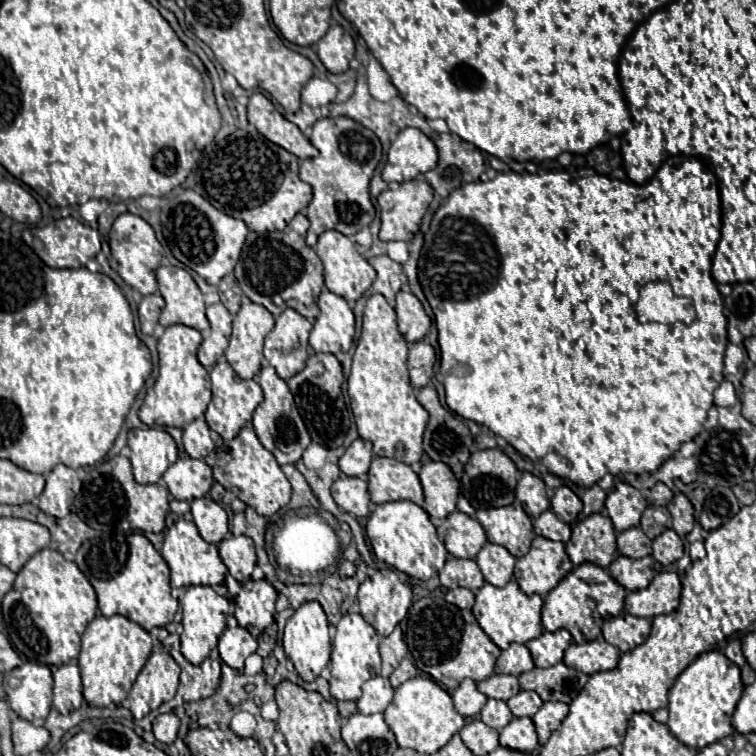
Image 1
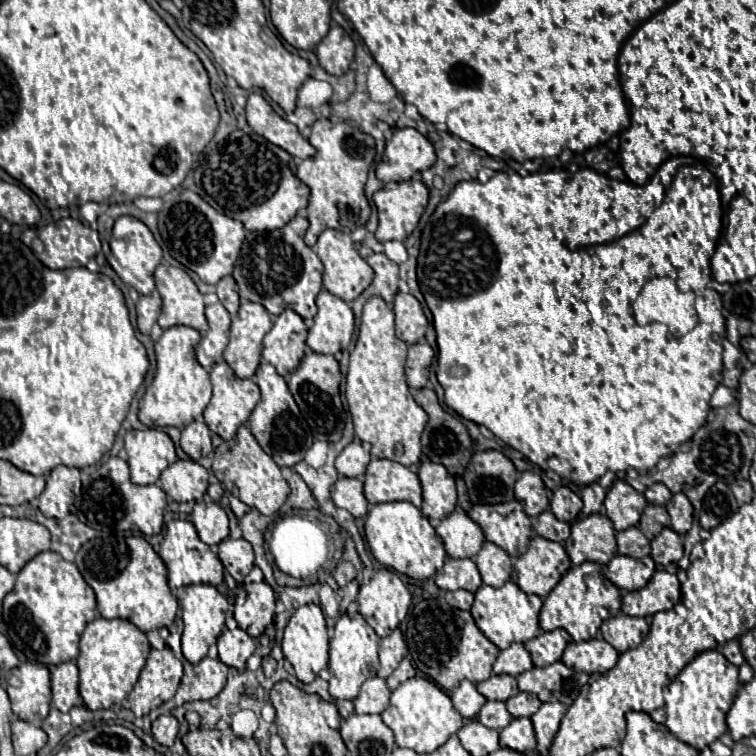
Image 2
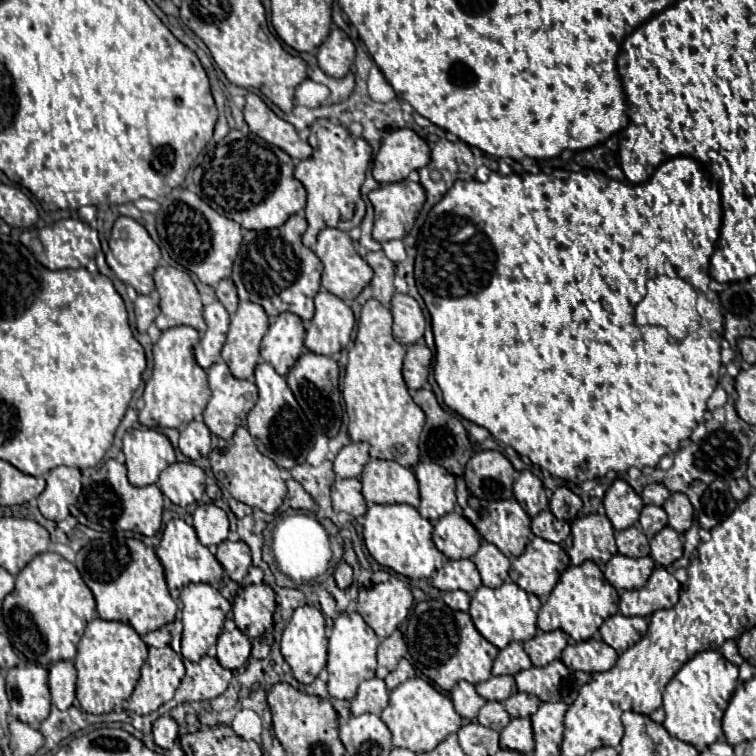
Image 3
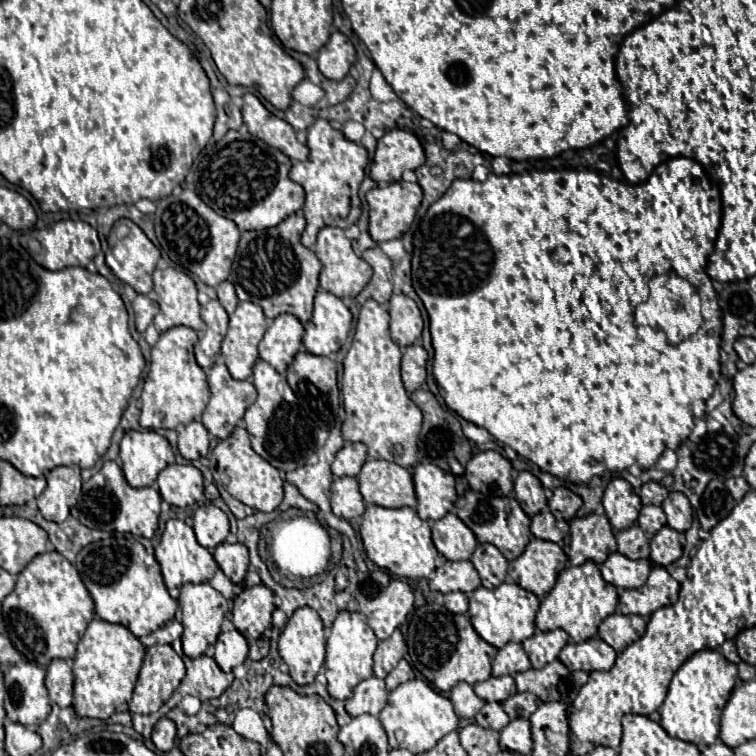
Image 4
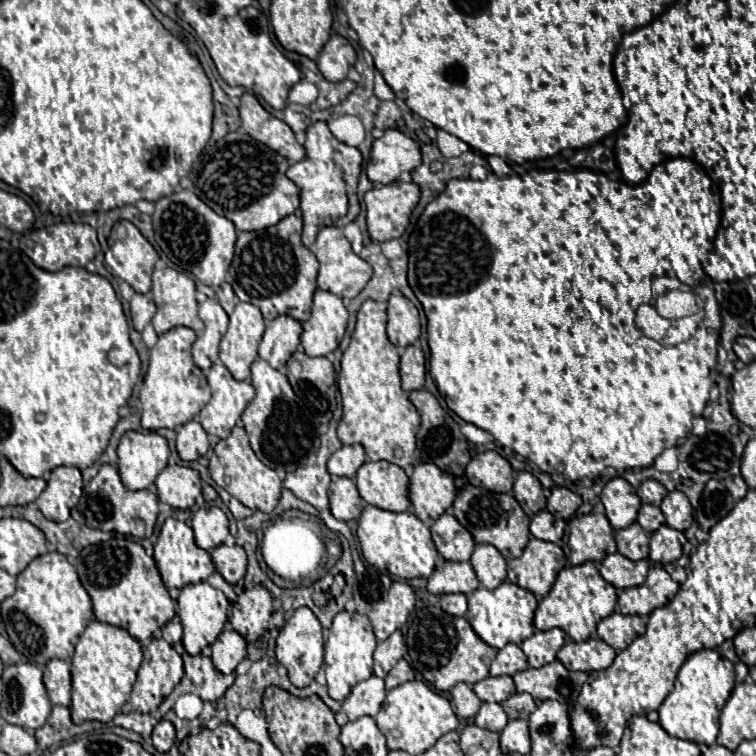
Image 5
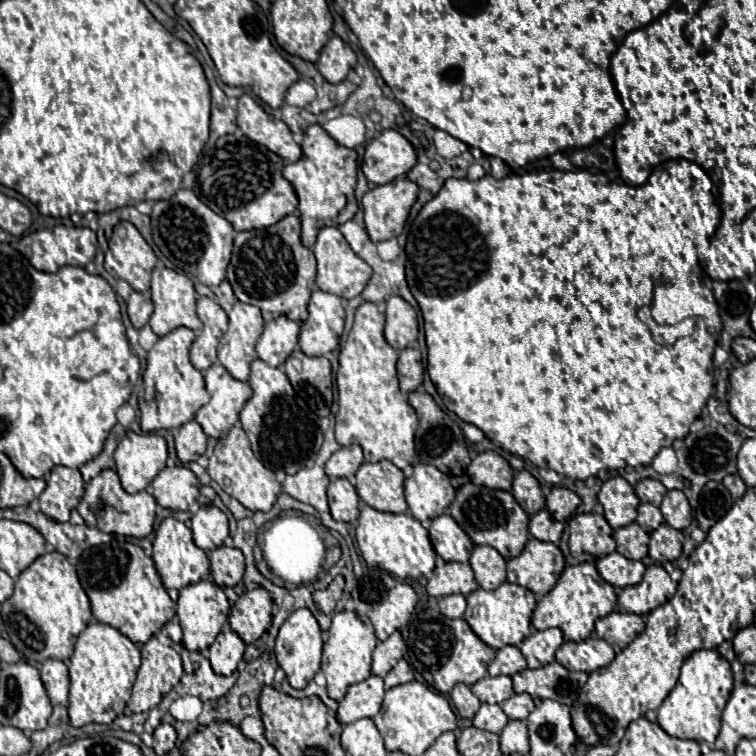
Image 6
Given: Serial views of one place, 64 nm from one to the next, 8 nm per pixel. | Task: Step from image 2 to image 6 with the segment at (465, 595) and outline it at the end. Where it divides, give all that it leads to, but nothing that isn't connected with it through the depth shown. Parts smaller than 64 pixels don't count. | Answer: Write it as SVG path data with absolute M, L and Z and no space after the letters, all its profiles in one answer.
M452 594L452 596L444 596L438 600L440 612L448 618L462 618L464 610L466 610L466 600L460 594Z

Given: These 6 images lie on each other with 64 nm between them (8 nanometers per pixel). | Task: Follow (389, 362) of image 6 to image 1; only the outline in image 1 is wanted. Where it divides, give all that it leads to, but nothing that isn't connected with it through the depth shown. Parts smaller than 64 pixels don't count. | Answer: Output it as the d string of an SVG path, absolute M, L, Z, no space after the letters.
M382 294L370 296L364 308L362 334L352 356L352 372L348 376L350 408L360 438L372 442L376 456L414 464L422 458L422 434L428 422L428 412L418 404L410 386L406 356L408 346L398 332L394 308Z

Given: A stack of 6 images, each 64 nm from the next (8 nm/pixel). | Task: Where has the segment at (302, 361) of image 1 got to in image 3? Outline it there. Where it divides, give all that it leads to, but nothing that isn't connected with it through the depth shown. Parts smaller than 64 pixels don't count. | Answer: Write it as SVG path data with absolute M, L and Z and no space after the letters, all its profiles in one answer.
M282 312L268 328L260 344L260 356L274 366L280 376L286 376L296 358L304 350L304 326L292 312Z

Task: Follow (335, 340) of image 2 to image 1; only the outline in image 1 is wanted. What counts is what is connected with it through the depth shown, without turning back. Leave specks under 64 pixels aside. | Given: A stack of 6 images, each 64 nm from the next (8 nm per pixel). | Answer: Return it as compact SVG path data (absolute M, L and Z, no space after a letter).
M328 288L318 298L320 314L310 330L310 346L314 352L348 352L354 338L354 314L348 302Z

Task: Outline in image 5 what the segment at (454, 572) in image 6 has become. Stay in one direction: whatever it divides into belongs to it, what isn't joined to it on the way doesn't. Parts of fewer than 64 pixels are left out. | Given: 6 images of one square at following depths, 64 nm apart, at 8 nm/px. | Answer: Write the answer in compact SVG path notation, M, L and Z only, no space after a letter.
M444 562L434 570L428 580L430 594L452 594L452 592L474 592L480 586L470 562Z

